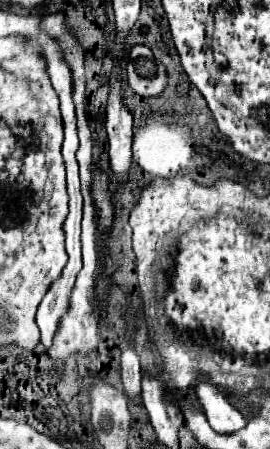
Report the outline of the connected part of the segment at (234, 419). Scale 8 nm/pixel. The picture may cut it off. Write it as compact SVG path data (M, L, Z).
M197 381L195 383L195 395L205 409L209 425L217 433L233 433L241 427L245 427L245 417L229 403L229 399L219 391L217 385L209 381Z

